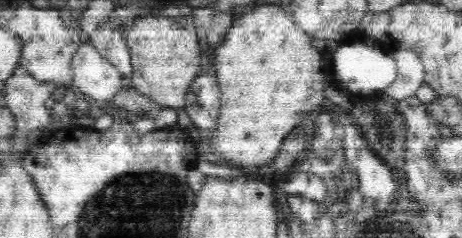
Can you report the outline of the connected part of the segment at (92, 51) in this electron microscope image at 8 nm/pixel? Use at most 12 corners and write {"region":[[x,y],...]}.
{"region":[[88,39],[75,51],[73,91],[104,103],[122,74]]}

